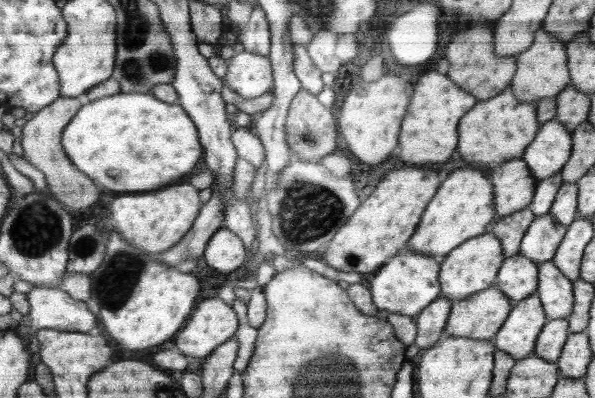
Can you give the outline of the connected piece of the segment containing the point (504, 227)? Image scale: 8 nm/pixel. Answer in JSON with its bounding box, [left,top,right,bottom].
[493,206,536,258]

